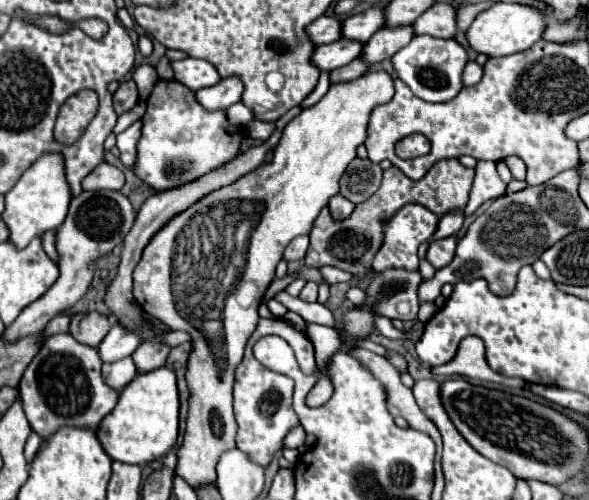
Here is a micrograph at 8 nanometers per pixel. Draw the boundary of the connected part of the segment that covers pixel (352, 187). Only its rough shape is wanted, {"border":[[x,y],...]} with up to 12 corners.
{"border":[[355,158],[341,176],[341,194],[359,204],[381,186],[383,170]]}

